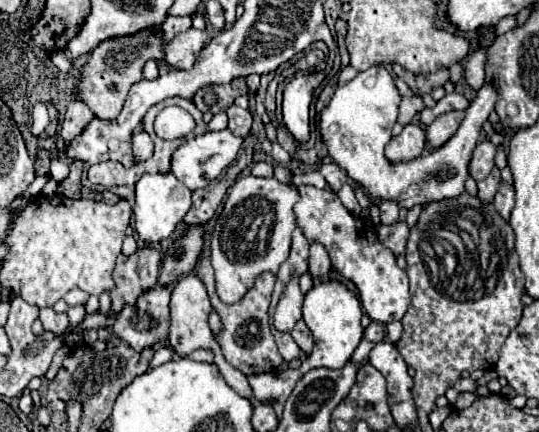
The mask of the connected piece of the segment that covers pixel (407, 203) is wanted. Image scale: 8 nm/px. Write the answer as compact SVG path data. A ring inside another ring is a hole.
M369 67L361 71L353 81L343 87L337 87L329 105L321 111L319 133L327 145L333 161L359 185L367 191L369 199L389 199L399 207L411 209L415 205L427 205L433 201L455 199L465 191L465 179L469 177L469 161L473 149L479 141L481 127L487 121L499 99L497 83L483 83L477 91L477 97L471 101L471 107L465 111L465 119L459 125L457 133L439 149L427 153L427 157L391 163L385 157L385 145L391 141L391 129L397 121L401 95L395 87L391 73L383 67Z

